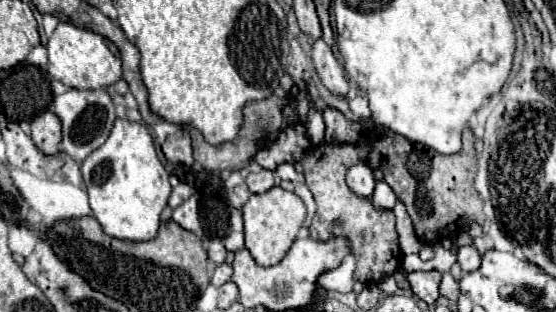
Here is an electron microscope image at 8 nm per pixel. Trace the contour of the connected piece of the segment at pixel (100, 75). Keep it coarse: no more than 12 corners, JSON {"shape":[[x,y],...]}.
{"shape":[[59,22],[47,72],[73,88],[121,80],[117,46]]}

